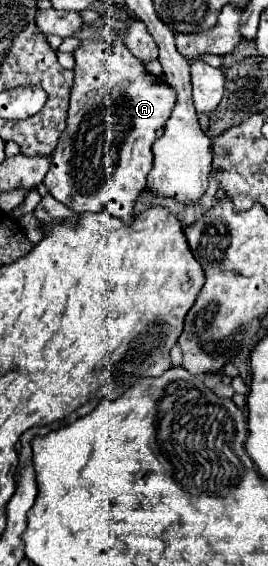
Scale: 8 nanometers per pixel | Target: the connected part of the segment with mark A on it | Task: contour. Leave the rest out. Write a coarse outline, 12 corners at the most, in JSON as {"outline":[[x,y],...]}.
{"outline":[[123,34],[83,40],[43,180],[133,220],[177,92]]}

